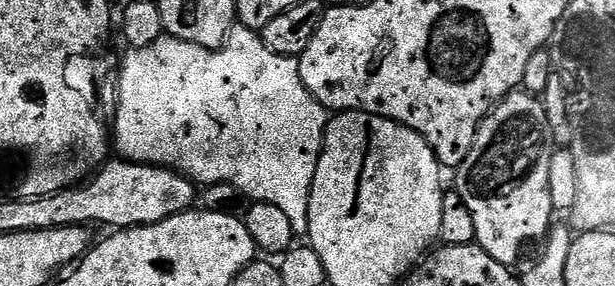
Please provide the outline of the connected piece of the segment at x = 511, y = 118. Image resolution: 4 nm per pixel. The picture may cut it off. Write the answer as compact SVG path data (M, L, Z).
M524 89L506 95L492 111L486 115L477 131L475 145L460 167L456 168L455 189L463 197L463 205L471 209L475 220L475 243L495 261L513 265L524 243L544 240L554 226L555 212L551 201L551 157L555 150L553 135L547 125L545 104L536 94Z

